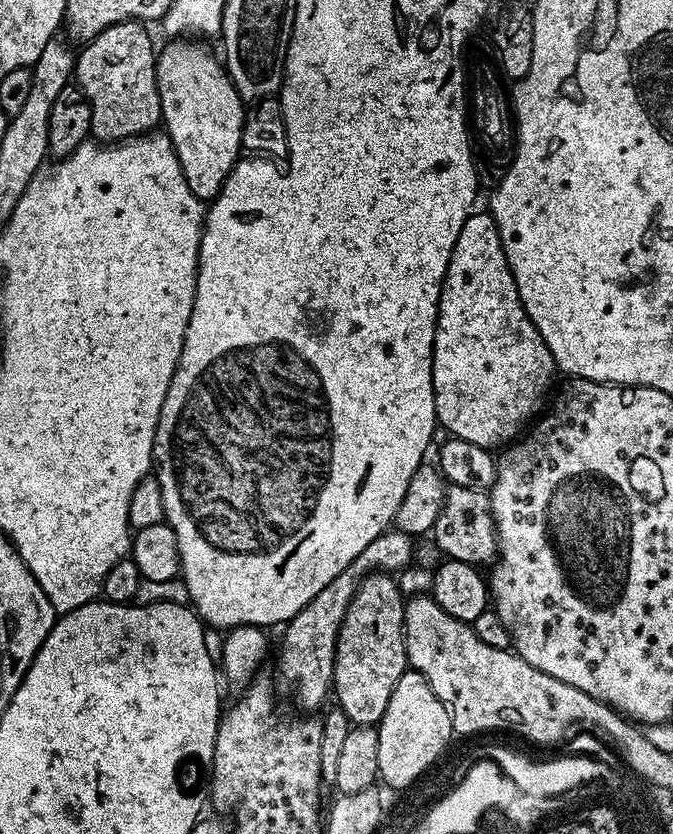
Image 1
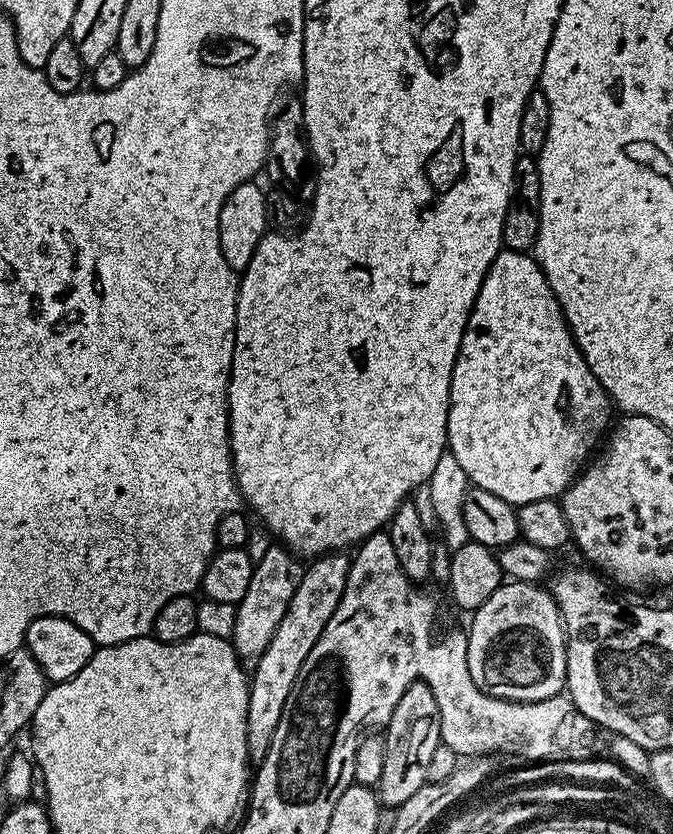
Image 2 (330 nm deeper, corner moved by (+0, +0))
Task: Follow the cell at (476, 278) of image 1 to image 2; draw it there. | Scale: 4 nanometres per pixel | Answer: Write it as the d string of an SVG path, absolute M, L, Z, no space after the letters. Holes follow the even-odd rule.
M502 250L494 258L478 290L478 298L474 302L472 313L469 314L466 322L466 330L462 334L458 358L452 367L450 402L448 403L447 451L458 460L462 470L475 487L490 490L490 494L502 498L508 504L519 506L526 502L554 500L564 495L564 491L571 486L572 481L580 475L582 469L589 463L590 457L597 451L602 437L609 431L610 421L613 419L612 412L614 413L614 405L609 400L604 387L598 382L598 378L594 378L590 366L586 366L586 358L582 358L578 350L576 339L572 337L572 332L568 329L568 323L562 314L558 298L554 298L540 265L528 252Z

